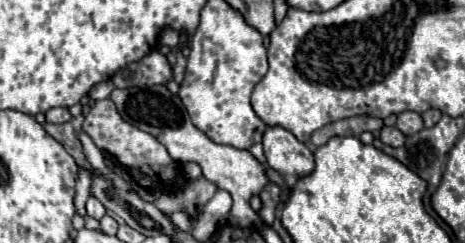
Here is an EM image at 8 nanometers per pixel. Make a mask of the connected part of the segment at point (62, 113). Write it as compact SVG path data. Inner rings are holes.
M51 108L45 112L47 122L55 122L55 124L63 124L67 120L71 120L71 114L67 108Z

